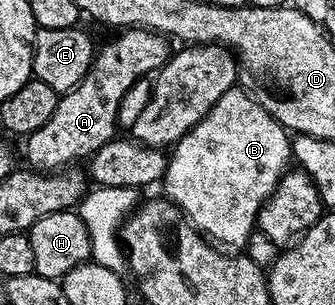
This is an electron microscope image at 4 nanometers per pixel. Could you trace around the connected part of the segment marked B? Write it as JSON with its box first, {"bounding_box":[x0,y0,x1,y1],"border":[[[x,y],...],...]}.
{"bounding_box":[163,89,293,248],"border":[[[241,89],[223,92],[223,96],[215,100],[211,112],[207,112],[199,124],[195,124],[188,134],[176,142],[165,165],[163,179],[164,197],[174,202],[189,223],[210,243],[221,248],[241,248],[246,245],[256,227],[257,214],[271,192],[275,192],[281,183],[281,177],[290,169],[293,156],[290,131],[281,126],[271,112],[267,112],[267,108],[263,108],[263,104],[259,104],[252,93],[249,95]]]}

